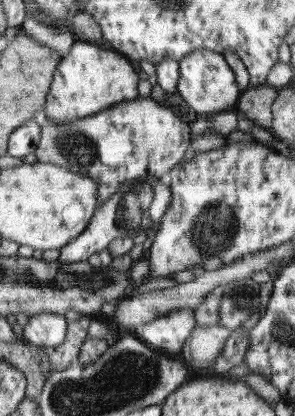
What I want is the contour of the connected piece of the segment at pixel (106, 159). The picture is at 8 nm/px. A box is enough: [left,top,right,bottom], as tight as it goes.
[34,97,191,209]

